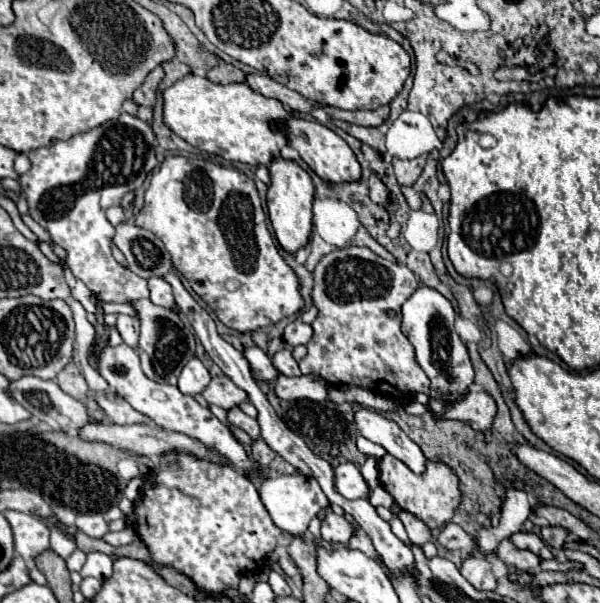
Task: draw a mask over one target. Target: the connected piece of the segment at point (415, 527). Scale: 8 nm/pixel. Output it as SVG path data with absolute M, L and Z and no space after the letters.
M401 510L399 519L404 524L405 530L410 536L410 540L416 544L416 546L424 546L428 540L430 540L430 528L418 520L416 516L412 516L410 512Z

